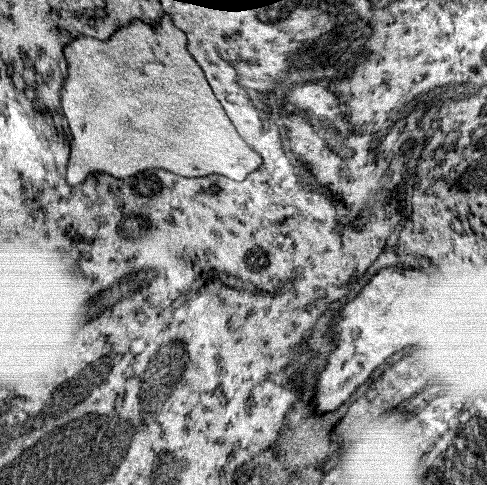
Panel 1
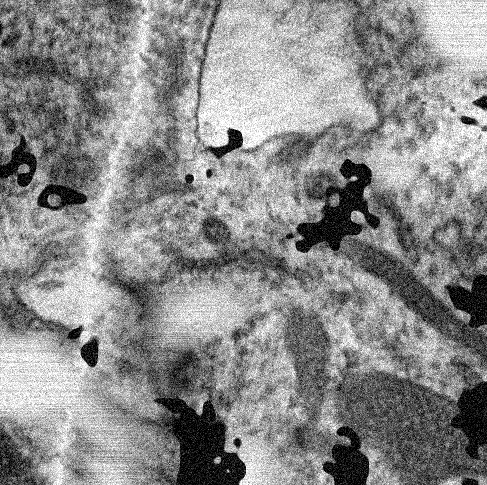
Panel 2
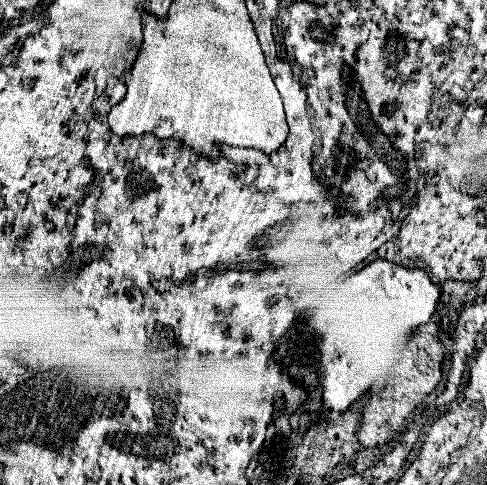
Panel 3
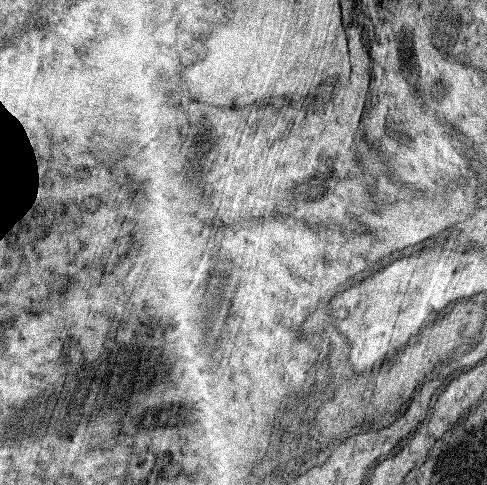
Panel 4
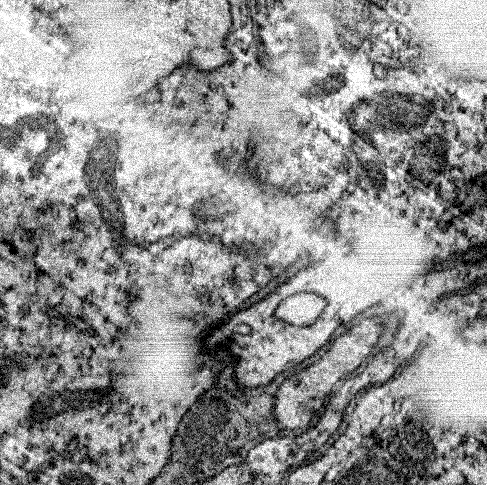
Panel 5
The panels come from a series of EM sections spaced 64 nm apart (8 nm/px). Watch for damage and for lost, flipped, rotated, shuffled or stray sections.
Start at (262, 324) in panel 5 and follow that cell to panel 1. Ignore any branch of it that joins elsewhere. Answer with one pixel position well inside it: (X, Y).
(397, 312)

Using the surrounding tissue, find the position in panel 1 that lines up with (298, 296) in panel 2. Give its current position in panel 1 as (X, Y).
(172, 333)

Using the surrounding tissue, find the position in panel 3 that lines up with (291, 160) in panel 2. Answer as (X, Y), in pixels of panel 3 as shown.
(179, 155)

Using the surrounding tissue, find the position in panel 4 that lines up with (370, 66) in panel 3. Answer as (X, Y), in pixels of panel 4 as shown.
(425, 43)

